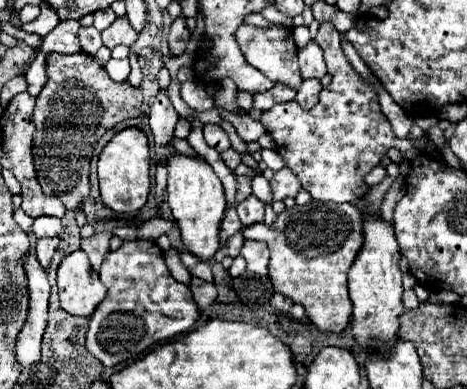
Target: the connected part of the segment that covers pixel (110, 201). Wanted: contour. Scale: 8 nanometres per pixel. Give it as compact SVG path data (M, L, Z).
M135 127L119 131L101 151L99 155L99 185L101 185L101 201L117 211L117 213L131 213L141 209L149 197L149 143L147 135Z

